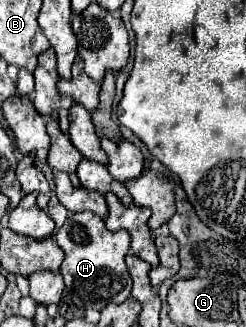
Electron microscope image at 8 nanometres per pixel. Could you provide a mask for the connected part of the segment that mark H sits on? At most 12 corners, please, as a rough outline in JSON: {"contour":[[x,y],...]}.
{"contour":[[69,214],[55,234],[59,272],[77,308],[131,294],[129,232]]}

